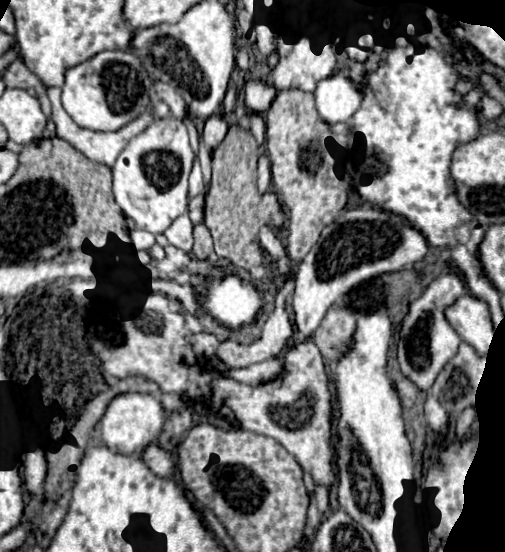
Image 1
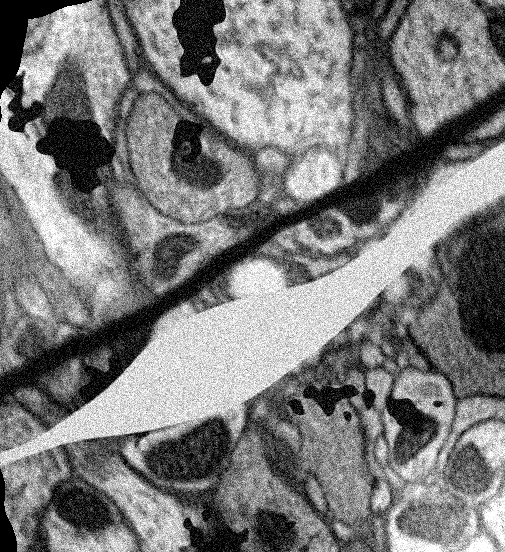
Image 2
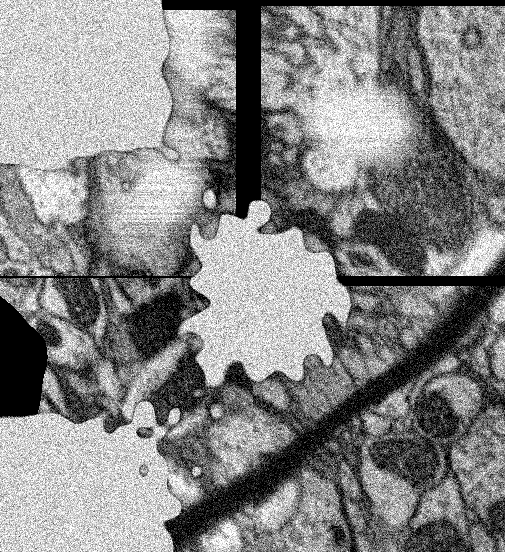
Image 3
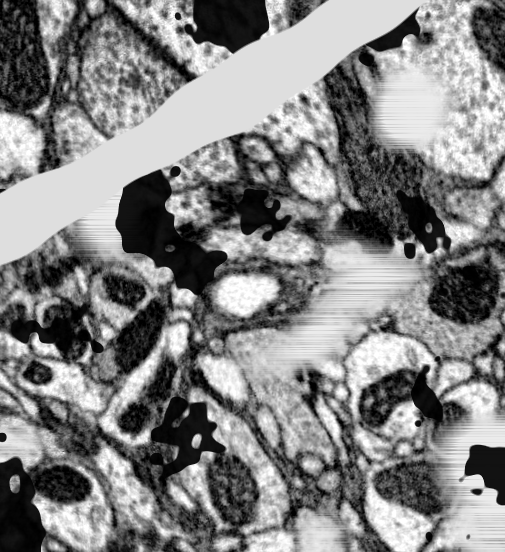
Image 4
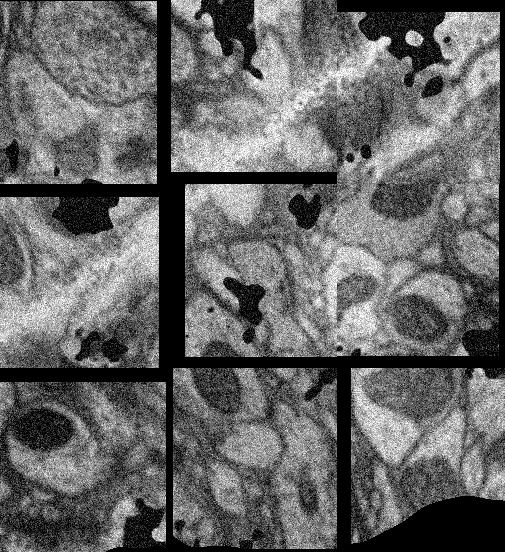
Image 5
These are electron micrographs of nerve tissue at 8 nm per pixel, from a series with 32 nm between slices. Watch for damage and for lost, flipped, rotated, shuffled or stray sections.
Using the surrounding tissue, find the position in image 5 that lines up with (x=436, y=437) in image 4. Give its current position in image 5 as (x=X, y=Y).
(x=402, y=330)

